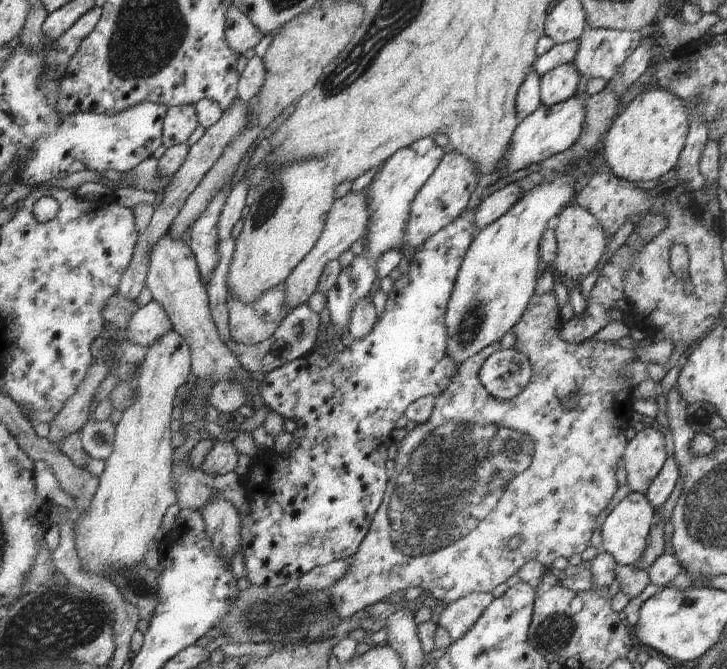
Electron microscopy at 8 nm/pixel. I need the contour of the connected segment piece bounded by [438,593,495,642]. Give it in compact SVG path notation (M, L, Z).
M471 593L455 602L448 603L440 613L438 625L443 627L450 639L463 638L480 619L484 610L495 600L491 593Z

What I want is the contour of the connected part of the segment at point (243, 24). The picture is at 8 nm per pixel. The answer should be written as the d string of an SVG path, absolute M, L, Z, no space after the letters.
M233 4L227 11L228 24L225 31L225 40L233 52L243 55L249 48L257 44L268 34L260 31L252 22Z

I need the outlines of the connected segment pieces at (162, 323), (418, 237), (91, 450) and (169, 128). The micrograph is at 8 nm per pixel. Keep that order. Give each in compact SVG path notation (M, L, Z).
M152 300L134 312L126 329L130 336L130 343L150 347L172 328L165 311L159 306L159 303Z
M452 148L446 151L440 165L416 194L410 204L409 218L405 223L404 246L418 249L432 236L447 228L457 220L466 210L470 196L478 183L478 174L473 165Z
M90 417L80 430L80 434L86 454L104 461L110 457L115 440L115 426L109 420L99 422Z
M194 105L171 107L163 121L163 145L168 149L186 143L198 125Z

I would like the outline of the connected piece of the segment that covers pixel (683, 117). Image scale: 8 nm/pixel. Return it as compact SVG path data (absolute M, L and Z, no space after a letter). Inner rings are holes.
M643 87L631 96L628 103L624 112L614 118L611 128L603 139L602 152L605 164L617 179L623 179L635 186L638 182L656 180L676 168L682 150L685 148L690 114L682 100L660 87L650 92Z

